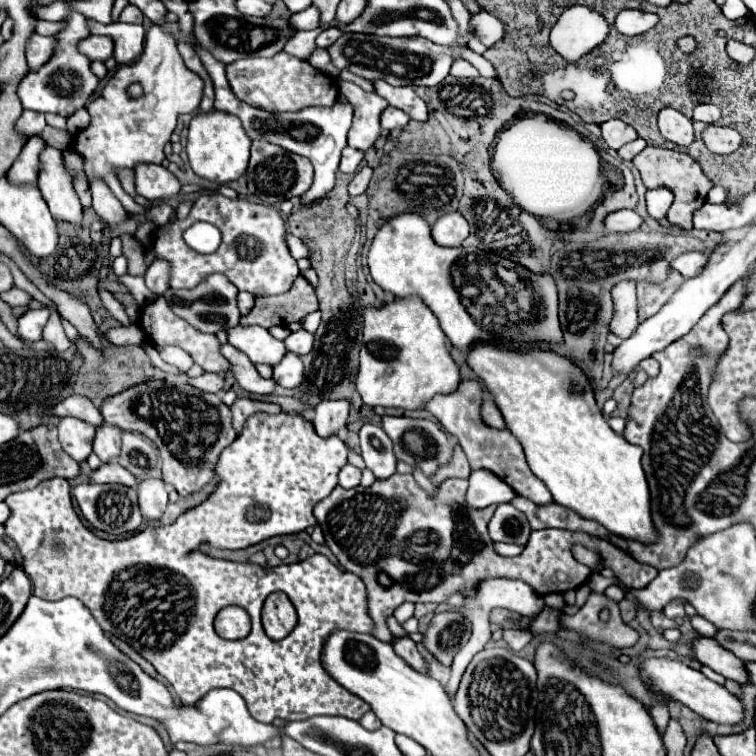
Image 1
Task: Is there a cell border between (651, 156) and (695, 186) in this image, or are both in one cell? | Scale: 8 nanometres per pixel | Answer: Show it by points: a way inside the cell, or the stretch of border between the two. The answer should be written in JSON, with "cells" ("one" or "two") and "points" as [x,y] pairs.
{"cells":"one","points":[[659,166]]}

